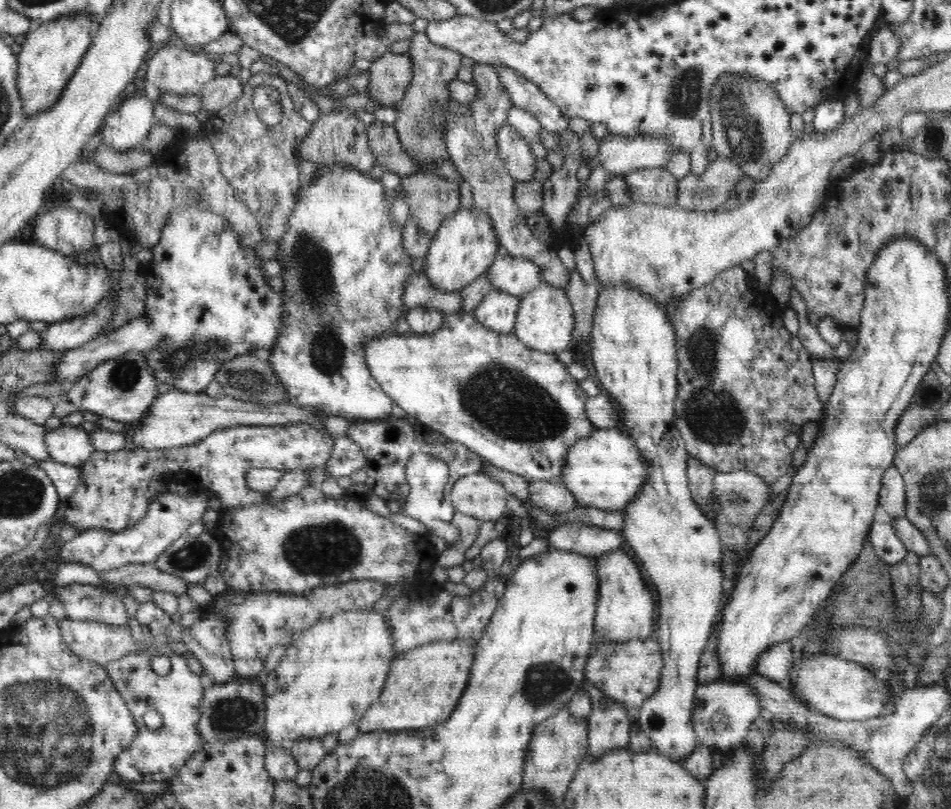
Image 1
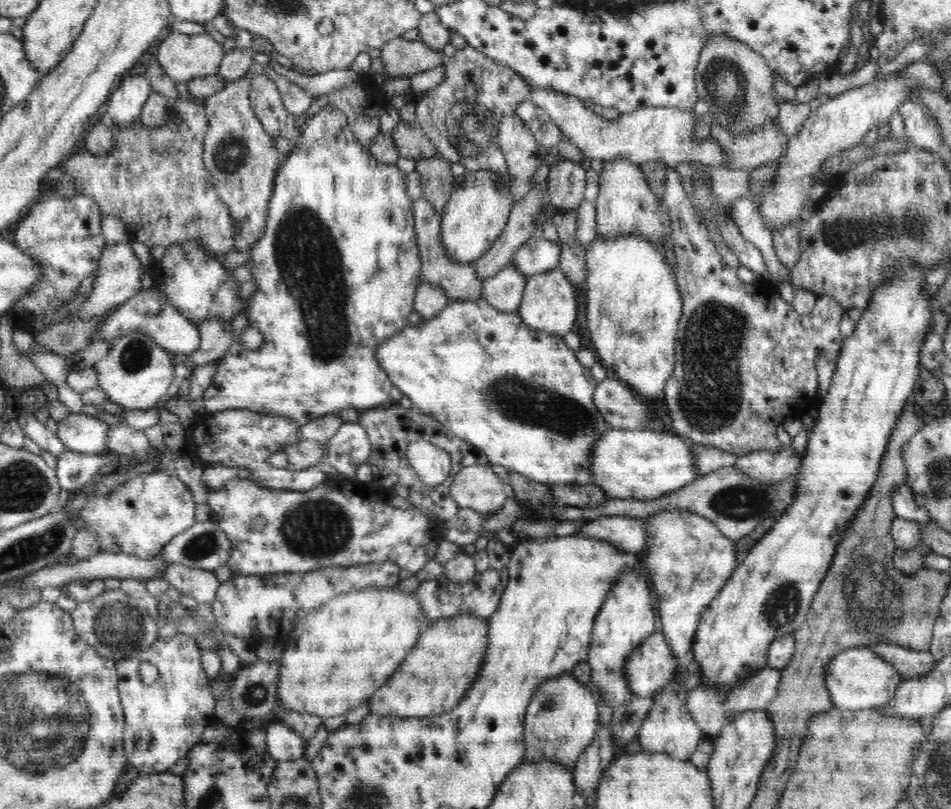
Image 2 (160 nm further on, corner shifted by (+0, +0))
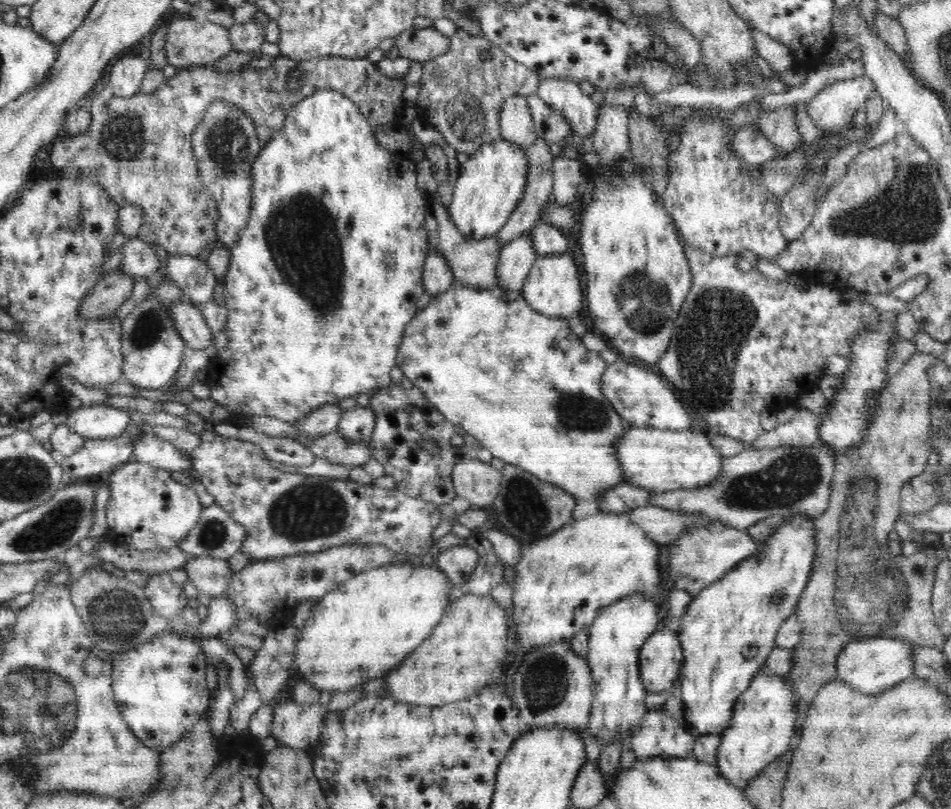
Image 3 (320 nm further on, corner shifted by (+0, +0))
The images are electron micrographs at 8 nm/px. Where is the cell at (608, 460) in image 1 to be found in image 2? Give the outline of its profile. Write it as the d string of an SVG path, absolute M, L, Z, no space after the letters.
M611 427L592 448L590 469L595 475L592 484L612 500L654 500L662 497L699 478L690 445L688 440L668 429L624 430Z

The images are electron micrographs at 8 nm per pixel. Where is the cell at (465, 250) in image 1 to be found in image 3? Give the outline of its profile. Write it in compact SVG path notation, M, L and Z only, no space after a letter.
M500 137L496 142L482 146L460 165L460 173L454 184L452 202L448 212L462 235L481 239L497 234L505 224L526 190L528 176L527 152Z

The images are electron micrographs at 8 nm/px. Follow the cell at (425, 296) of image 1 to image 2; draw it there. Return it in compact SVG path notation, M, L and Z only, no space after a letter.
M420 197L413 202L412 208L414 209L414 230L421 258L422 282L444 289L449 301L478 301L482 297L483 281L477 276L474 262L460 263L446 255L446 249L440 241L441 216L435 212L428 199Z

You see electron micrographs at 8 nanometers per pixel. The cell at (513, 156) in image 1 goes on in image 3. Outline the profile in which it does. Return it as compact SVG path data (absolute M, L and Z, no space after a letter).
M517 94L505 98L499 125L502 138L527 152L539 134L535 131L526 98L527 96Z

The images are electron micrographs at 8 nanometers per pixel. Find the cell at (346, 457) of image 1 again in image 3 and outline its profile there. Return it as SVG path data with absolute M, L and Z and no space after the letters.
M356 405L350 410L345 410L340 418L338 431L348 441L362 441L368 444L375 427L376 415L370 405Z

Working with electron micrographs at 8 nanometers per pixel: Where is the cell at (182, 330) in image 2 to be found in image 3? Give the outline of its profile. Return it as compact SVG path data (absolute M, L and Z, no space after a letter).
M186 301L176 302L170 308L170 315L174 319L174 327L178 329L178 335L186 346L202 350L213 344L212 329L198 307Z

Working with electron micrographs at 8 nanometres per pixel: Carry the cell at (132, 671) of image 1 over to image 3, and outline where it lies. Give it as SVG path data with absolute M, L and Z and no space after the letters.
M226 593L212 597L207 608L207 618L201 622L197 630L192 630L192 636L188 638L184 638L176 631L168 630L152 637L149 641L143 642L136 648L111 654L113 662L111 672L112 688L118 710L122 713L128 729L144 745L154 747L159 754L162 754L162 751L179 741L184 734L189 733L191 728L196 725L196 721L210 708L210 672L212 664L203 651L201 636L216 637L224 631L237 629L239 623L237 606L232 603L232 599Z

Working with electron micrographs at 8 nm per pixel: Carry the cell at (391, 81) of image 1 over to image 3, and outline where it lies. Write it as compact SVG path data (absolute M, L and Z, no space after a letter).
M434 26L406 30L394 40L394 48L399 49L401 58L418 60L423 64L444 54L451 46L451 38L446 38Z

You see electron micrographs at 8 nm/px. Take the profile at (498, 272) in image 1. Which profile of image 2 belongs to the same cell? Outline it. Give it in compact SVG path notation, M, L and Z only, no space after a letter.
M536 234L518 248L511 262L523 272L523 276L528 280L534 274L544 274L558 268L560 258L559 243Z

